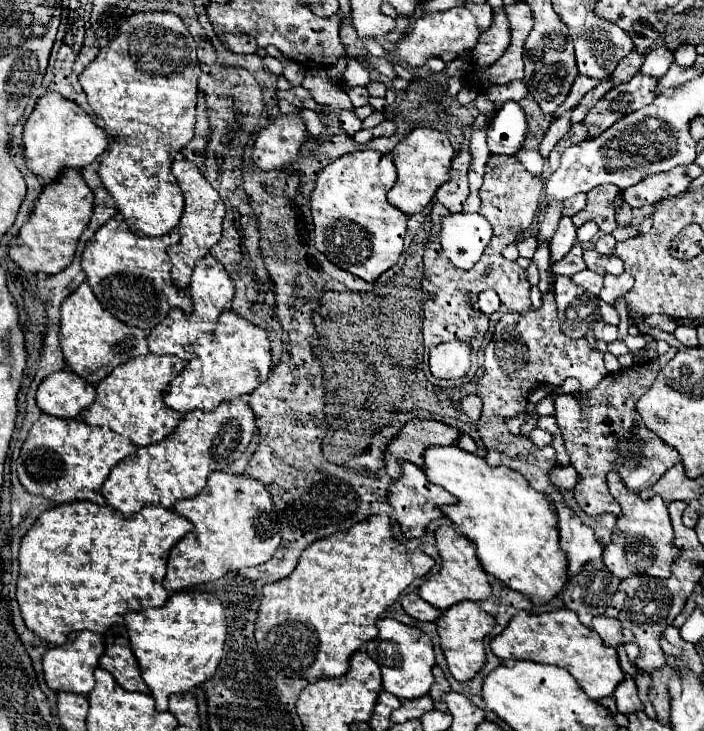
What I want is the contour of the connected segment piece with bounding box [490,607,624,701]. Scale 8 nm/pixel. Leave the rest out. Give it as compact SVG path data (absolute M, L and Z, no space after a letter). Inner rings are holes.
M564 607L548 613L528 613L528 611L516 613L516 617L512 617L506 629L490 641L490 649L496 657L504 661L528 659L528 661L564 667L574 675L574 679L584 689L584 693L594 701L612 695L616 685L624 679L616 649L604 647L600 635L596 635L592 629L582 625L578 615Z

